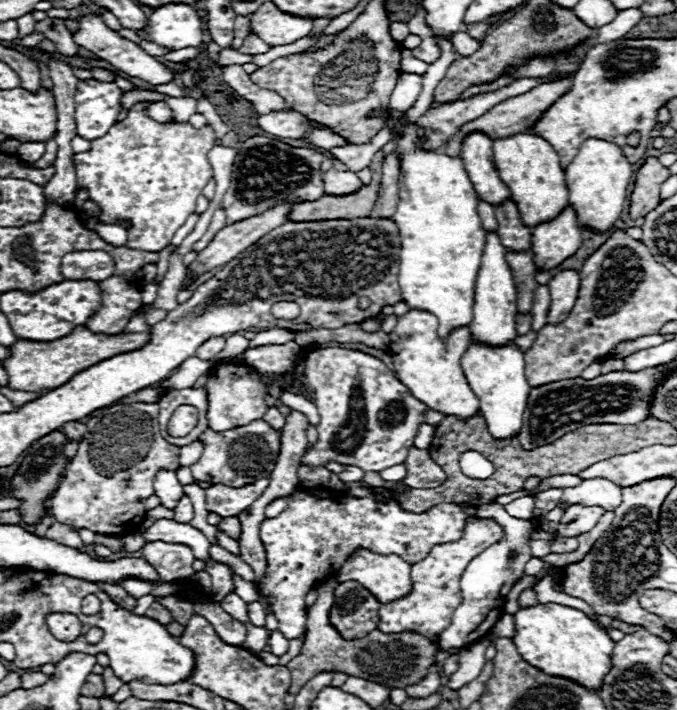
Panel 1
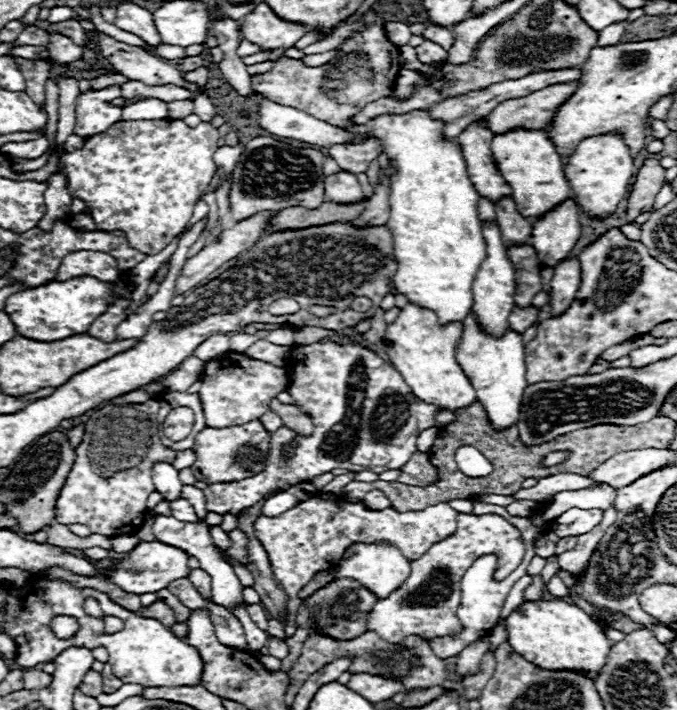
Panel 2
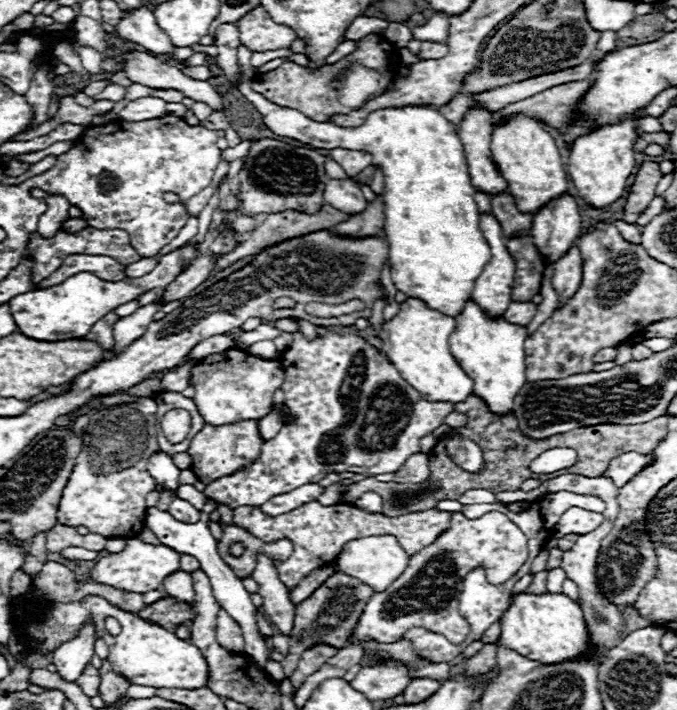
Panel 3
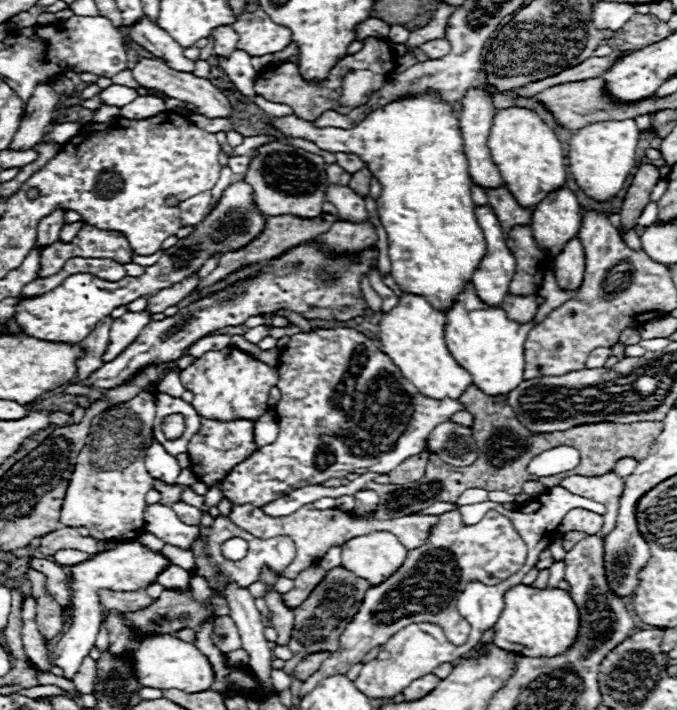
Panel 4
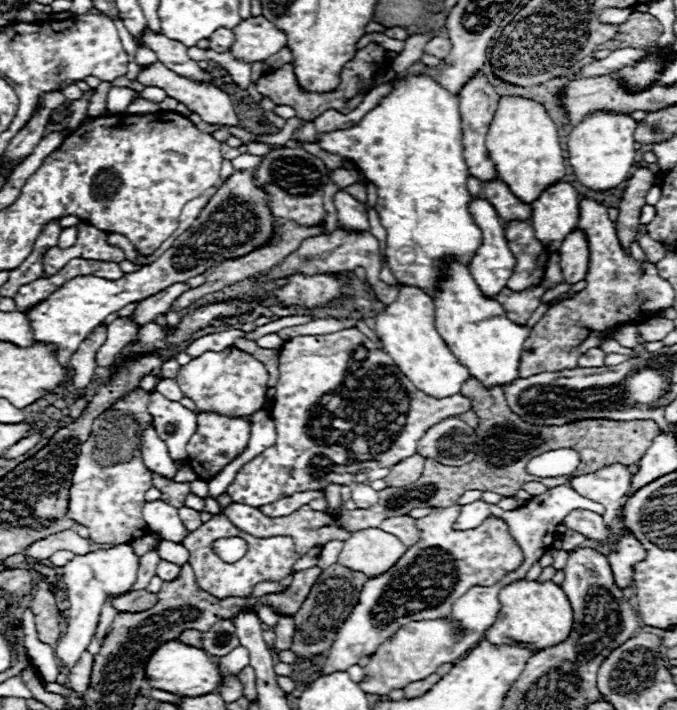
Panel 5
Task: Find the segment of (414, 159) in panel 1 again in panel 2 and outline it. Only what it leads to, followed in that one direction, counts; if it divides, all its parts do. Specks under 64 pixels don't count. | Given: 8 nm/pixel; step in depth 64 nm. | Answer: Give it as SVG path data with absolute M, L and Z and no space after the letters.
M414 110L408 114L382 114L368 124L354 128L354 132L372 132L384 140L384 150L394 166L392 176L392 214L388 226L394 234L394 256L398 270L394 276L396 290L408 298L408 302L428 308L440 316L440 324L462 322L472 312L472 282L486 258L486 242L482 236L482 220L478 218L476 204L478 192L472 186L466 162L460 152L460 144L444 140L440 136L442 122L430 120L426 110Z

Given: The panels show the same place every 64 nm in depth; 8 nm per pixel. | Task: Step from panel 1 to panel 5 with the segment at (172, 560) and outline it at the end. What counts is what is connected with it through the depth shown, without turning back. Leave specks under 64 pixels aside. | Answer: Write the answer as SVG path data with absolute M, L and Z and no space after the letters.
M118 544L108 550L96 550L84 556L76 556L74 560L70 560L66 566L60 568L64 584L66 584L66 596L68 596L70 608L68 608L66 632L56 642L54 654L64 668L72 670L76 662L80 660L82 652L86 652L92 636L96 634L100 610L106 602L106 596L128 592L134 586L138 576L138 564L140 564L140 556L136 556L132 544Z

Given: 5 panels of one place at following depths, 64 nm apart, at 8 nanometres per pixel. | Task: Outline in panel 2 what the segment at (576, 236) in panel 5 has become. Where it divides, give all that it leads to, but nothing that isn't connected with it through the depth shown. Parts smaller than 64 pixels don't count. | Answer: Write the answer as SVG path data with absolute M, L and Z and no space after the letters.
M578 260L560 262L554 268L554 278L550 282L550 290L552 290L550 316L562 316L572 304L578 288L580 288L580 262Z

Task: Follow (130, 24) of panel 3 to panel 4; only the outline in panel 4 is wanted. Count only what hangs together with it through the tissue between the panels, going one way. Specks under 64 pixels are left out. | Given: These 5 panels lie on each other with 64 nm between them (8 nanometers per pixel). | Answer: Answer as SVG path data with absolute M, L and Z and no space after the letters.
M142 16L136 24L132 26L124 26L124 34L140 44L144 50L152 52L156 58L164 58L166 64L170 68L176 68L180 72L192 72L194 68L194 62L188 60L184 54L182 54L182 46L176 44L158 24L154 24L148 16Z

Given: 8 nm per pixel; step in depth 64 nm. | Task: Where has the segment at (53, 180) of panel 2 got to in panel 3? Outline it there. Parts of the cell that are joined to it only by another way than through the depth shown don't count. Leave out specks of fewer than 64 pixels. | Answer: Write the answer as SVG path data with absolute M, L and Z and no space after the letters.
M35 188L31 192L35 198L46 198L48 200L48 212L44 212L44 216L40 216L38 220L38 232L44 238L50 238L58 232L58 228L68 220L68 200L64 200L64 196L58 194L48 194Z

